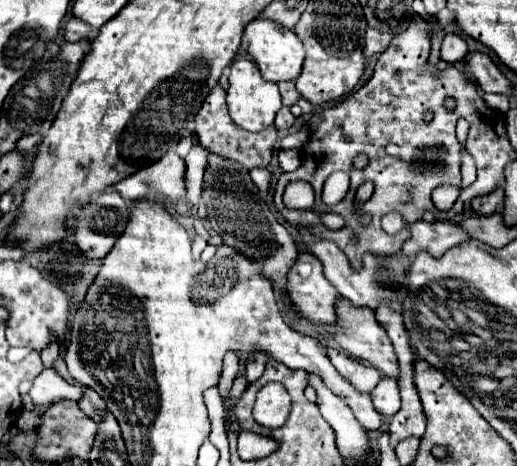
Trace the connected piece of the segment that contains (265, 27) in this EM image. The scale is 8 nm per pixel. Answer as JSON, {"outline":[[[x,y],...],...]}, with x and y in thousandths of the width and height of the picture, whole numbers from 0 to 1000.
{"outline":[[[499,36],[480,49],[472,75],[480,84],[480,114],[491,122],[491,135],[499,139],[499,148],[507,152],[515,174],[542,178],[542,174],[573,170],[580,161],[580,148],[588,135],[588,97],[565,62],[534,54],[534,45]]]}

